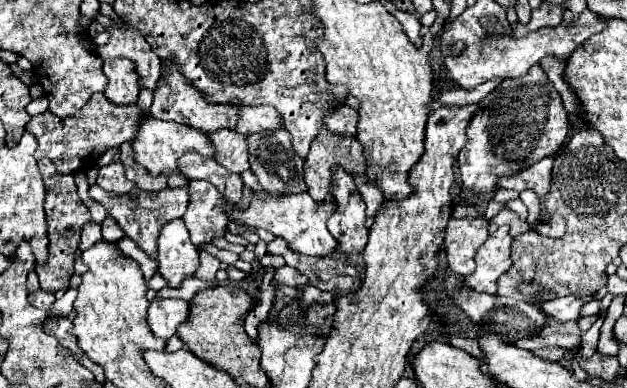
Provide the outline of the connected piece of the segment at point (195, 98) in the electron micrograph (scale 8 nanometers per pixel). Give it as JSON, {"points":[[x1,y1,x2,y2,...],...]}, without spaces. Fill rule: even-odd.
{"points":[[169,66,167,74,159,78,157,90,155,90,153,96,155,96,153,106,151,106,153,118,179,122,179,124,185,124,185,126,193,126,195,130,201,130,205,134,221,130,221,128,235,130,235,126,237,126,237,106,205,102,205,98,197,90,193,90,189,80,179,72,179,66]]}

